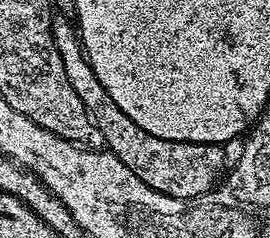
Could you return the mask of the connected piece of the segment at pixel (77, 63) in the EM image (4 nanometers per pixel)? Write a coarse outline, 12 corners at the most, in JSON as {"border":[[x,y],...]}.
{"border":[[76,27],[51,35],[106,149],[146,186],[194,200],[225,166],[222,145],[166,142],[101,88]]}

